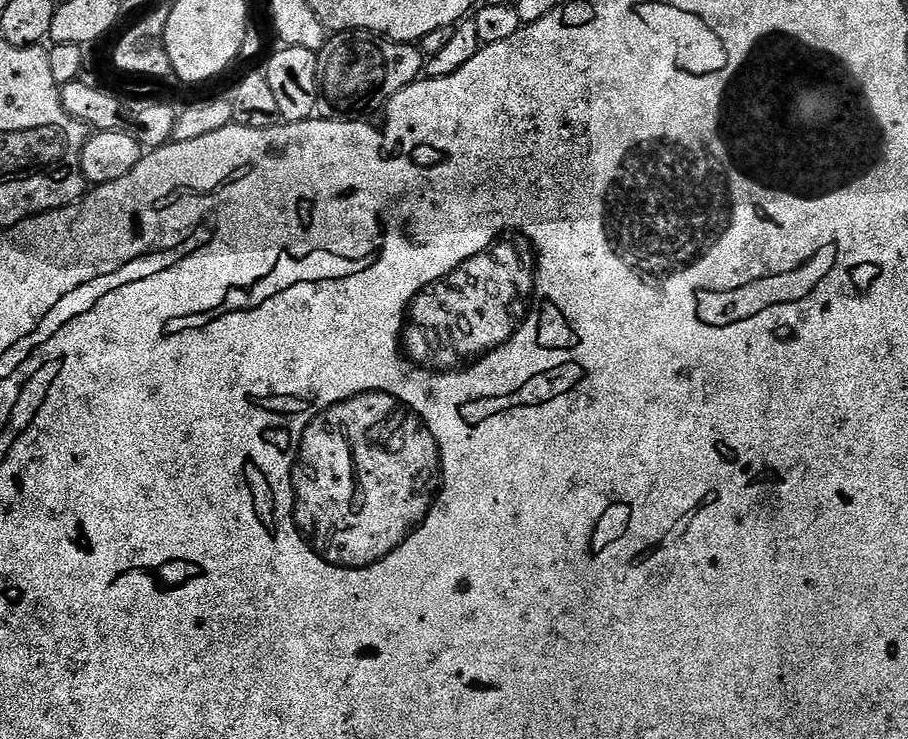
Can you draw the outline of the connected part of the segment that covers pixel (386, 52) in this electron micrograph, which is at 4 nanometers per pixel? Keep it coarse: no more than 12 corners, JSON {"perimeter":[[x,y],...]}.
{"perimeter":[[359,30],[318,54],[319,119],[383,109],[426,57]]}

